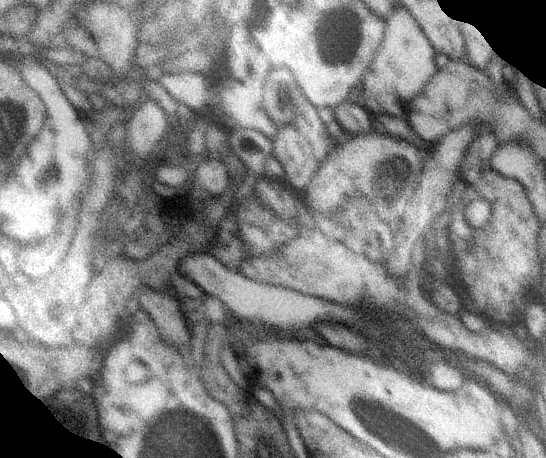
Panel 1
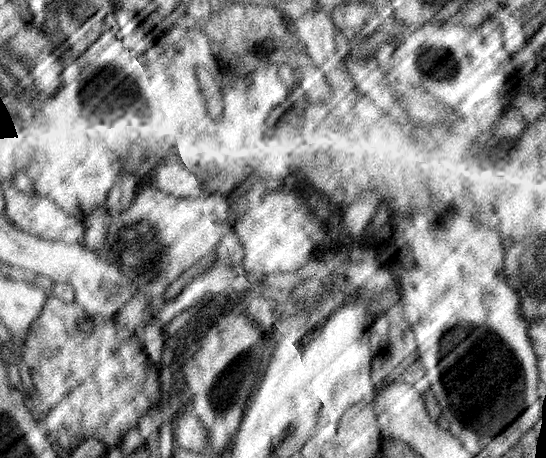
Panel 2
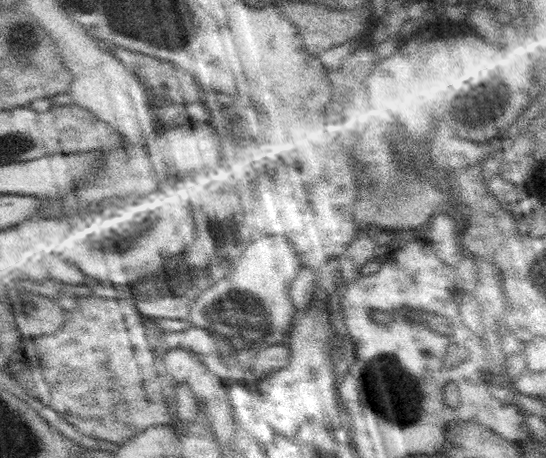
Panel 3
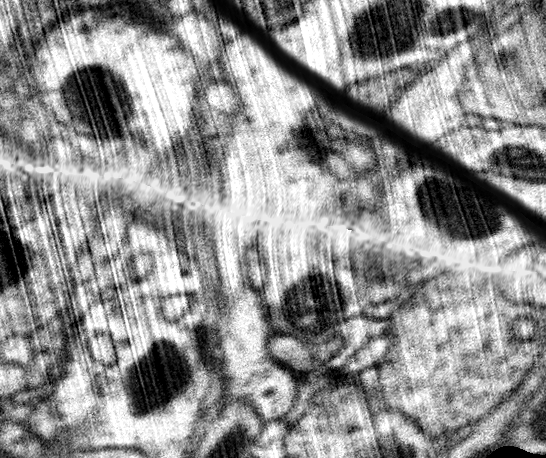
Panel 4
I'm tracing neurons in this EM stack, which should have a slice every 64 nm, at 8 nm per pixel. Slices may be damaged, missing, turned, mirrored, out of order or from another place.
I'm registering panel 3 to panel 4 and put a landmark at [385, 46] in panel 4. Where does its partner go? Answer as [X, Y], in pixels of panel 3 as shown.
[149, 29]

